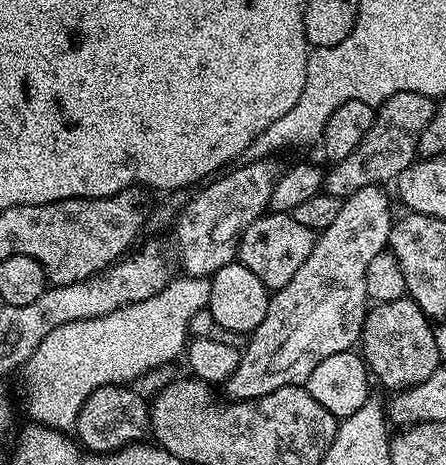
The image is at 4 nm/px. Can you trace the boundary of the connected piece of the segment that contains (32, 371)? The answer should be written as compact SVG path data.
M188 275L174 276L169 284L158 294L139 303L131 303L122 309L111 311L95 319L83 319L75 323L63 323L35 347L31 359L23 366L25 373L25 405L34 422L48 425L50 429L69 431L77 424L77 416L87 403L91 391L104 385L129 385L136 377L157 369L160 365L169 365L176 357L180 358L190 340L189 323L196 313L206 308L211 295L209 277Z

